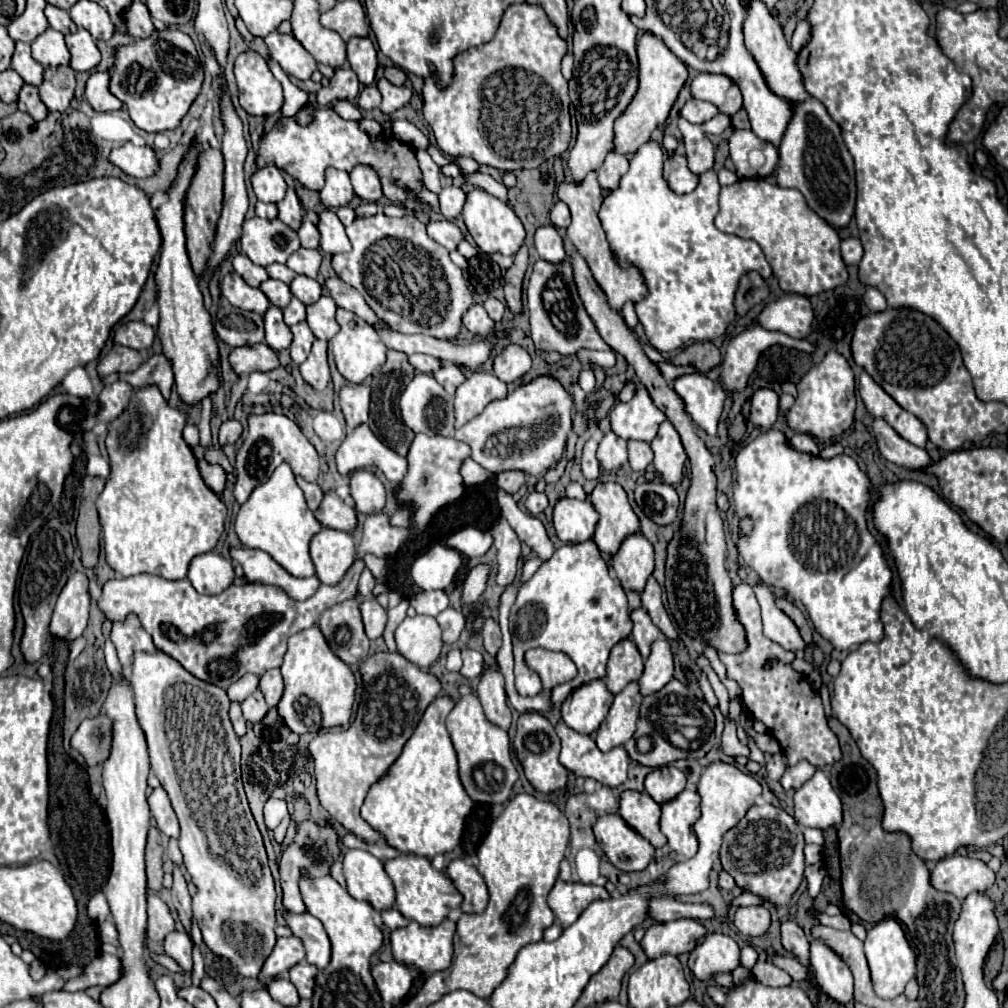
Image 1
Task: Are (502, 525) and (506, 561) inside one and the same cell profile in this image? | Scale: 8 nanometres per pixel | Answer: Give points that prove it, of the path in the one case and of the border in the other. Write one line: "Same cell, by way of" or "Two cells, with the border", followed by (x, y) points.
Same cell, by way of (505, 540)

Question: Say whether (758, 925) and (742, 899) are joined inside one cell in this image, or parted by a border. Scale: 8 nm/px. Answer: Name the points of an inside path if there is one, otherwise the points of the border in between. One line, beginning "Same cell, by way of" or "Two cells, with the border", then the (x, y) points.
Two cells, with the border (735, 907), (763, 905)

